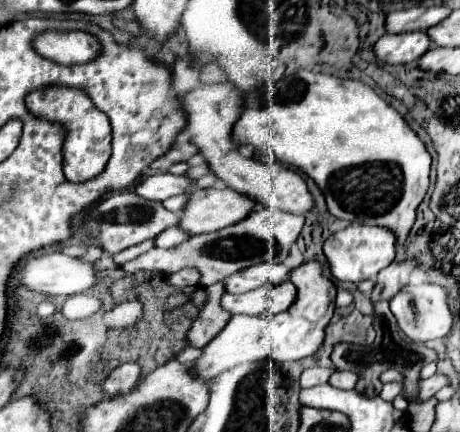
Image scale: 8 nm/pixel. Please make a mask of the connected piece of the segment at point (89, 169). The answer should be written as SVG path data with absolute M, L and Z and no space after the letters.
M46 87L26 97L28 111L52 123L60 123L66 131L62 157L64 157L64 175L68 181L86 181L96 177L110 159L110 141L112 141L112 127L108 117L94 107L94 103L84 95L80 89L66 89L66 87Z

